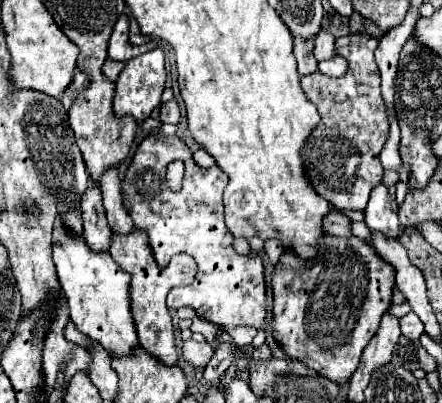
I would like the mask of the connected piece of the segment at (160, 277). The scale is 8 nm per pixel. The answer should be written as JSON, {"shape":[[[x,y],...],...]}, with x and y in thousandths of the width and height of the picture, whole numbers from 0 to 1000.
{"shape":[[[305,568],[301,578],[287,583],[251,583],[251,613],[247,628],[256,643],[274,658],[278,672],[296,682],[296,777],[301,797],[310,811],[310,836],[314,856],[333,866],[346,886],[391,906],[400,896],[400,871],[396,871],[396,841],[391,841],[391,806],[387,806],[387,782],[373,757],[373,737],[382,717],[400,707],[428,707],[441,682],[446,682],[446,658],[428,633],[414,633],[414,653],[391,653],[391,667],[360,667],[355,648],[346,643],[346,623],[337,618],[337,583],[319,568]]]}

